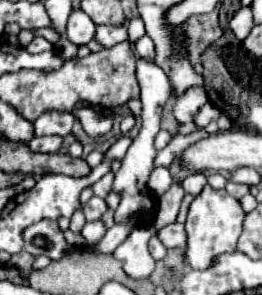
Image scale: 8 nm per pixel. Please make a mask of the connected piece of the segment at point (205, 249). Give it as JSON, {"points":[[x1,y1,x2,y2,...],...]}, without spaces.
{"points":[[210,185,192,201,188,219,186,219,186,233,188,233,188,247,186,247,186,263,194,269,206,269,212,265,212,259,220,253,236,251,236,241,242,233,244,223,244,209,242,205,230,197,226,191,216,191]]}

